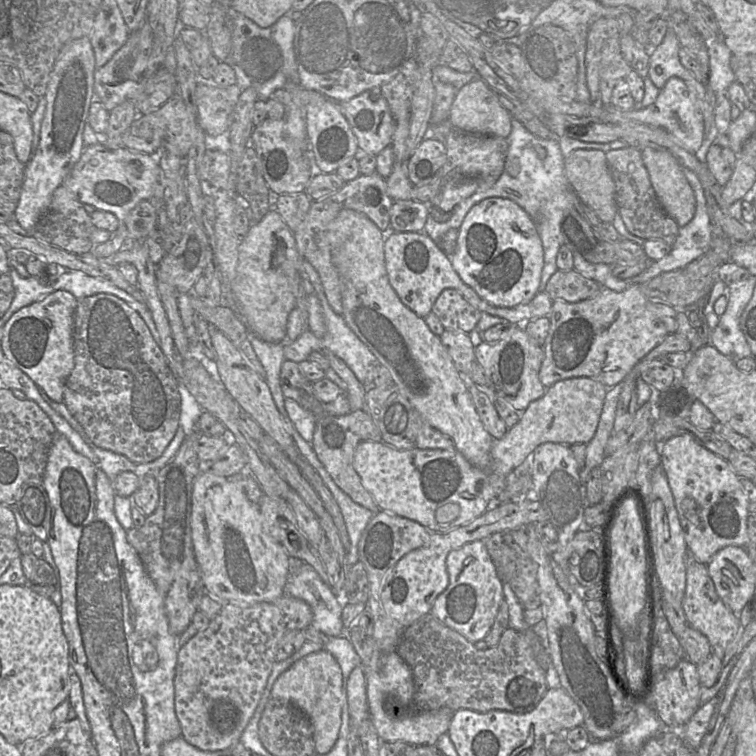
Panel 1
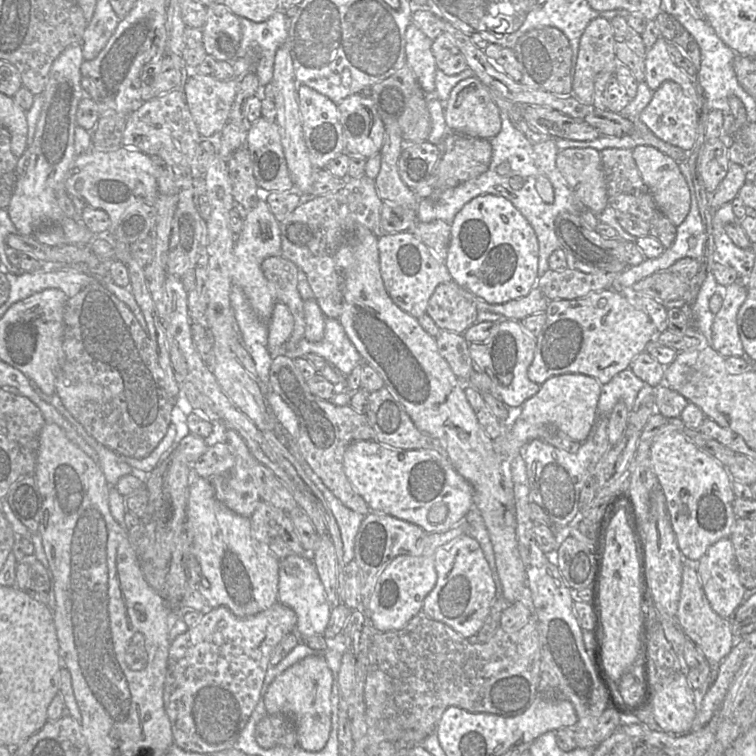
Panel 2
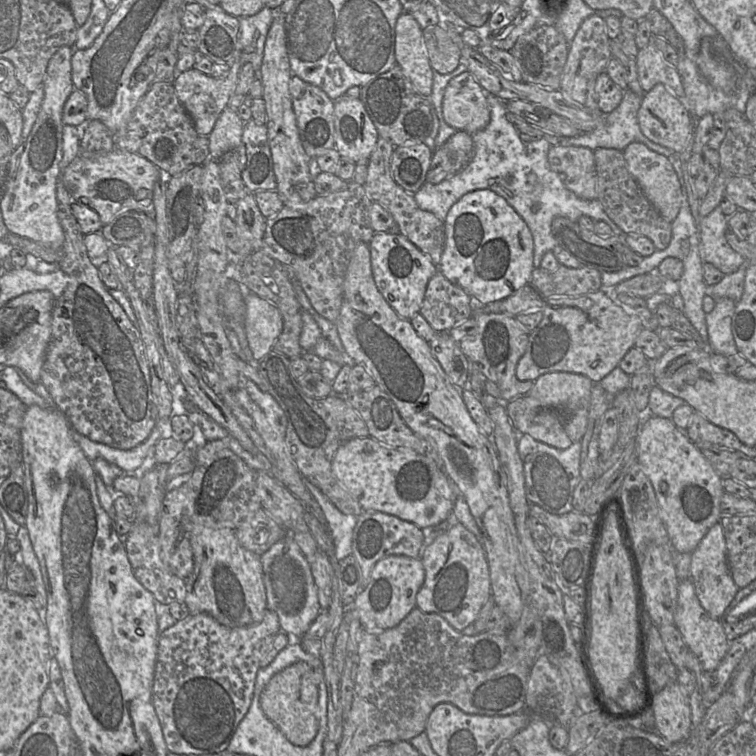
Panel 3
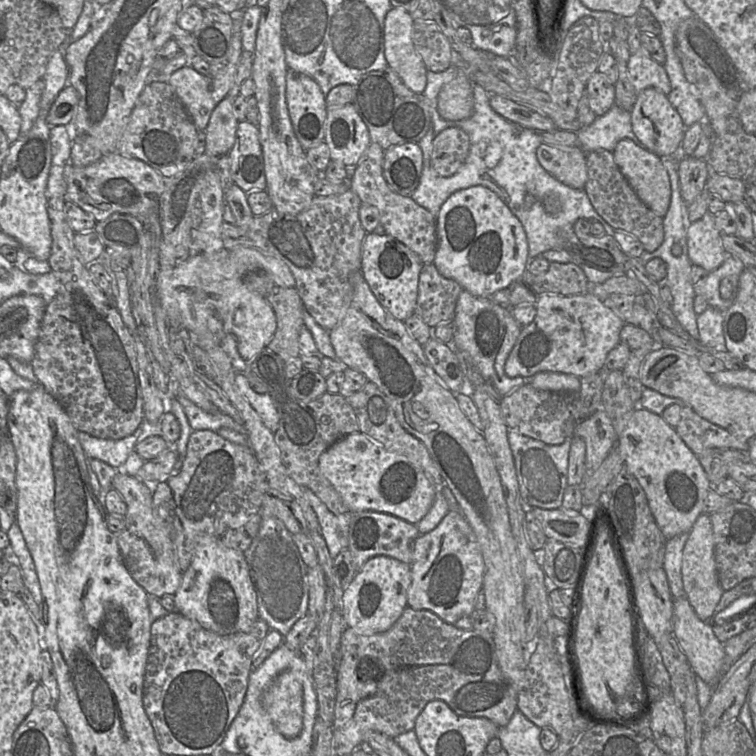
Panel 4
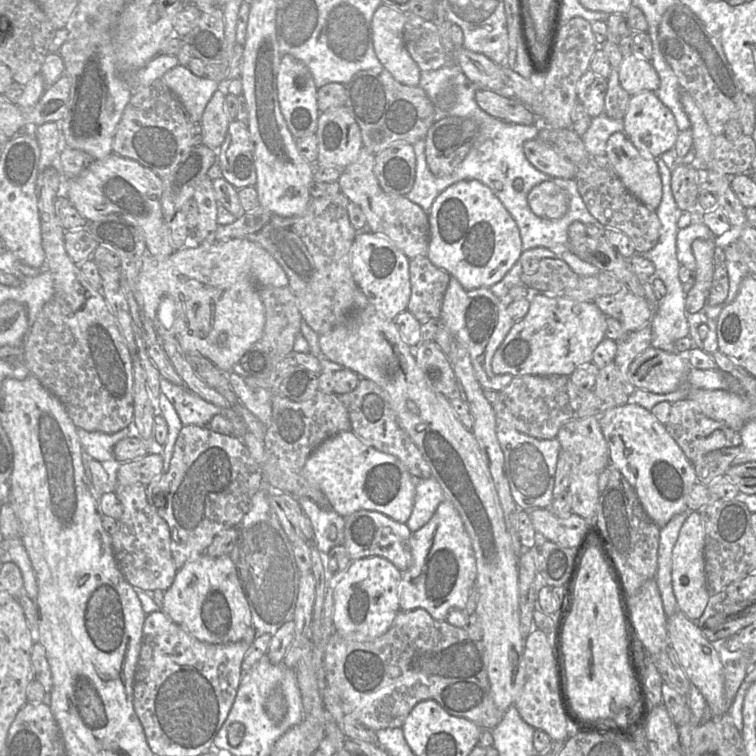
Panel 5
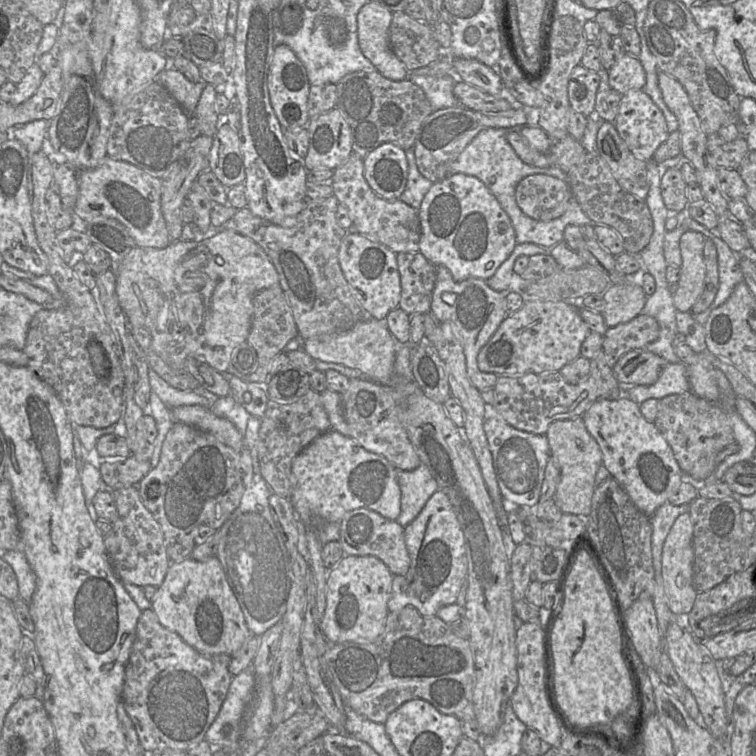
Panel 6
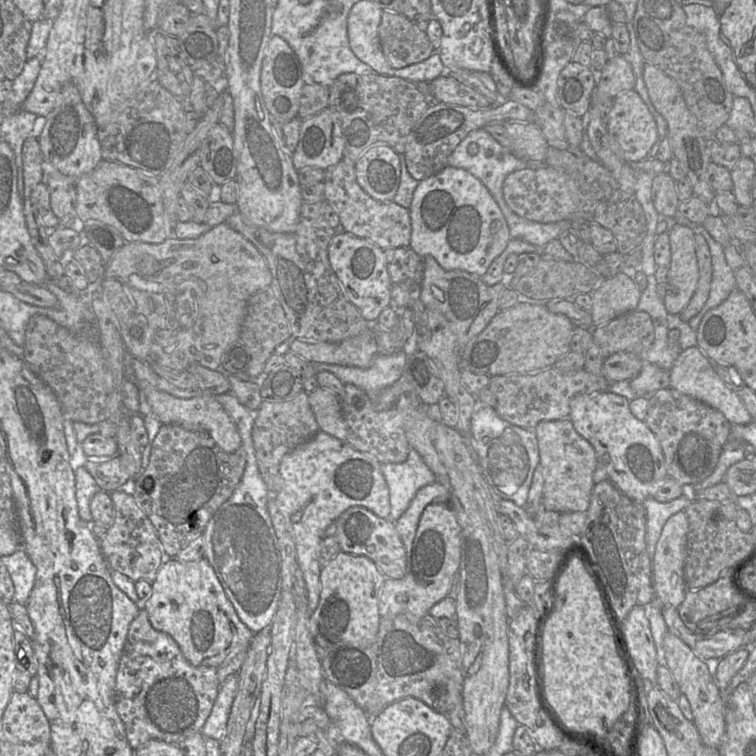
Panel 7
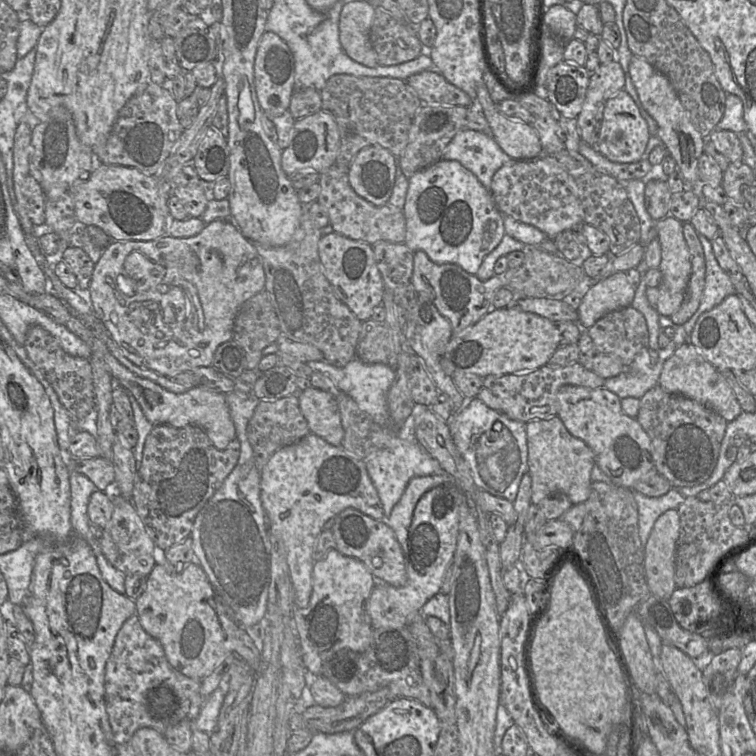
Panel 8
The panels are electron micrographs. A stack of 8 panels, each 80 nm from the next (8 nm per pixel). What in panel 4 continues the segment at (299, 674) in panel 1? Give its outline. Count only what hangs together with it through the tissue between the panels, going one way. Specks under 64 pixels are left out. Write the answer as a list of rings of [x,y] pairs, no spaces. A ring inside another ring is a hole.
[[[291,670],[282,672],[266,689],[262,705],[286,738],[295,738],[303,729],[303,684]]]

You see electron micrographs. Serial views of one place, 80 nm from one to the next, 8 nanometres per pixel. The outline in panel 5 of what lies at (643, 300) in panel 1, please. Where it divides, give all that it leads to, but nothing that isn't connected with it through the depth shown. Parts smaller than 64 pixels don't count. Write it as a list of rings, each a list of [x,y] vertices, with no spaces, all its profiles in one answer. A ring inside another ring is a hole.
[[[536,293],[530,297],[526,316],[515,321],[496,350],[491,368],[497,375],[570,376],[579,366],[592,362],[593,352],[606,336],[606,315],[590,301]]]

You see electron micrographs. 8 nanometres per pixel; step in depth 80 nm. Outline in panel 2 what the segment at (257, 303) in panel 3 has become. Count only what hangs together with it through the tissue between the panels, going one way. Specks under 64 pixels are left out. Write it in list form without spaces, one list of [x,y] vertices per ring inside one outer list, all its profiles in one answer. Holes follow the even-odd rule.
[[[277,302],[271,318],[267,322],[268,349],[272,358],[289,352],[283,349],[283,345],[291,336],[293,327],[294,318],[289,308],[285,304]]]

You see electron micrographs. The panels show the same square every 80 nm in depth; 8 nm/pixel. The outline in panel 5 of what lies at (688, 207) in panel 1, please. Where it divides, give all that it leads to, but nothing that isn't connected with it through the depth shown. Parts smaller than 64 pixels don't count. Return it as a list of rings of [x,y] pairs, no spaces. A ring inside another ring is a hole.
[[[623,132],[609,137],[604,155],[625,188],[655,211],[663,195],[657,159],[643,156]]]

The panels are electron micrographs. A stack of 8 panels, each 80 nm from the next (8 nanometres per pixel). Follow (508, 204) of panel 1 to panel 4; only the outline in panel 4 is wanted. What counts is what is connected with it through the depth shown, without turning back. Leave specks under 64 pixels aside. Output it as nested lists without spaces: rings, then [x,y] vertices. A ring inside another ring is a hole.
[[[472,186],[454,192],[441,206],[436,217],[438,245],[433,265],[445,278],[452,279],[461,285],[471,295],[480,298],[490,298],[495,292],[508,288],[514,282],[520,282],[529,262],[529,249],[525,230],[520,220],[511,212],[509,207],[490,189],[484,186]]]

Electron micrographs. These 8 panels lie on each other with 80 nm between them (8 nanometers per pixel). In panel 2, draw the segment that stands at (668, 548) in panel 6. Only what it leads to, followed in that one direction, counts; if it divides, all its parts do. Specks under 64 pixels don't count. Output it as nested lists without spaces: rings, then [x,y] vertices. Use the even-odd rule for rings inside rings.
[[[722,538],[711,545],[697,561],[697,572],[711,608],[722,618],[732,618],[743,601],[746,588],[741,584],[733,544]]]

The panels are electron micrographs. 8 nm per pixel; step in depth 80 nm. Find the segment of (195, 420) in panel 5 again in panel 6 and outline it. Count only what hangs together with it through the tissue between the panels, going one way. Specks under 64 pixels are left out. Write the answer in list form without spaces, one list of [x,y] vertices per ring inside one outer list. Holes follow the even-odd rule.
[[[149,370],[149,384],[155,393],[169,408],[187,405],[200,405],[211,409],[213,398],[205,398],[194,391],[180,390],[172,387],[155,371]]]

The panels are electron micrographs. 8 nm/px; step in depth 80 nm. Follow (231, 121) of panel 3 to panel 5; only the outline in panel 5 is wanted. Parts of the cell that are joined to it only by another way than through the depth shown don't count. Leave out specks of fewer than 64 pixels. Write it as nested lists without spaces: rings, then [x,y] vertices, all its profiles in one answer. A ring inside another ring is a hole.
[[[217,90],[208,102],[202,119],[203,144],[213,151],[223,144],[231,119],[226,113],[225,96]]]

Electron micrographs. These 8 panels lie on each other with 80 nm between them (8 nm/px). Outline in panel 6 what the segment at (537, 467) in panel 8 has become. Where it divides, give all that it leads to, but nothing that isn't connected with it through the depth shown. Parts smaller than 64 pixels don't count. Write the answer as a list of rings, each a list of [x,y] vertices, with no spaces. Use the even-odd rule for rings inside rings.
[[[581,417],[553,422],[545,436],[548,439],[551,457],[560,470],[560,481],[553,497],[556,505],[567,514],[588,517],[591,513],[595,477],[602,466],[602,452],[597,441],[588,432]]]

